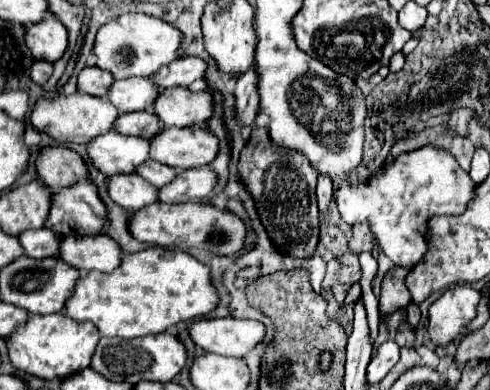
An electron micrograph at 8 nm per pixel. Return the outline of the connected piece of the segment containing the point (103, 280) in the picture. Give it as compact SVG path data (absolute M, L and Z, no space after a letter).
M149 248L137 254L127 254L121 260L121 268L115 272L87 272L75 284L75 292L67 302L67 316L79 322L93 322L103 336L117 336L117 338L135 338L147 334L167 332L179 322L191 322L197 318L205 318L219 306L219 292L211 280L211 268L187 252L181 250L163 250L163 248Z

